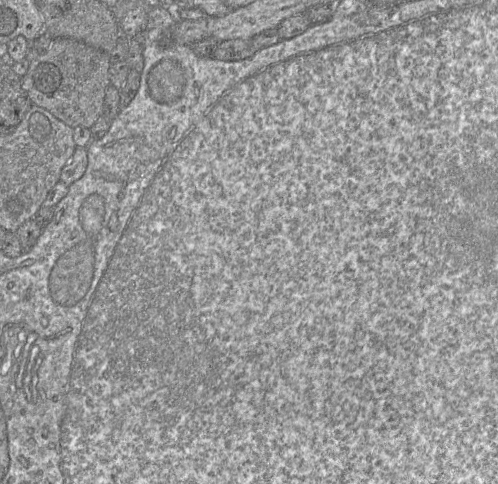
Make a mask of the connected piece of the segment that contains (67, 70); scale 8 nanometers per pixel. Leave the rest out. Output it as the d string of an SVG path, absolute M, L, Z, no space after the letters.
M60 37L53 38L50 48L43 54L32 49L30 44L26 59L29 61L29 69L22 77L22 89L32 105L48 110L54 117L71 128L82 126L90 129L103 115L106 89L111 85L109 76L111 62L106 52L72 38Z

